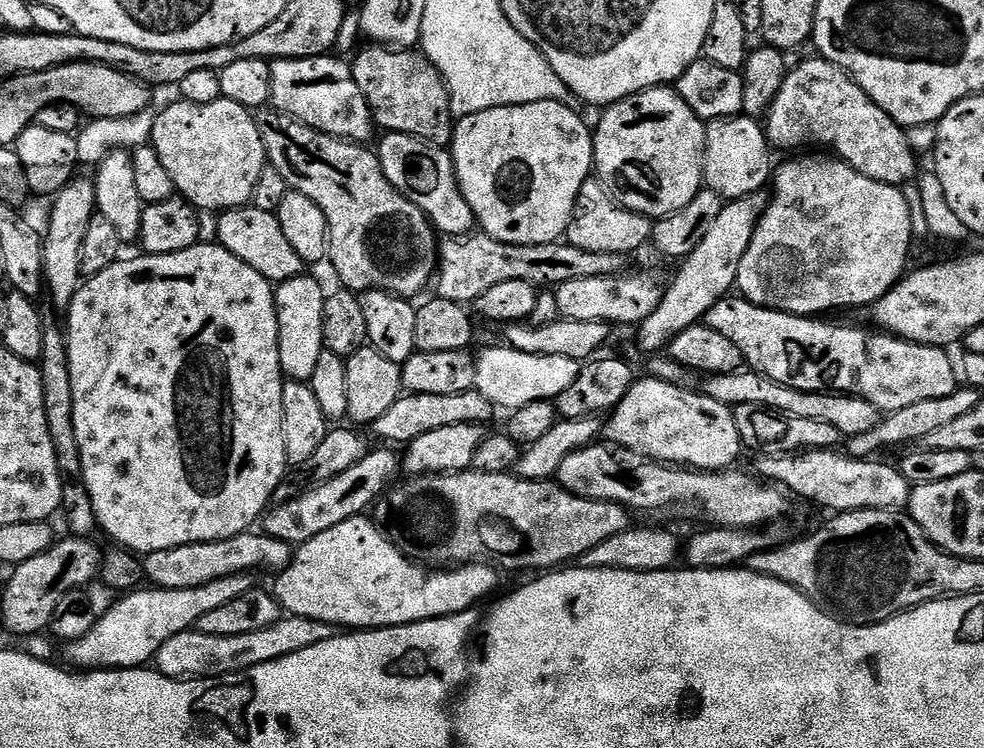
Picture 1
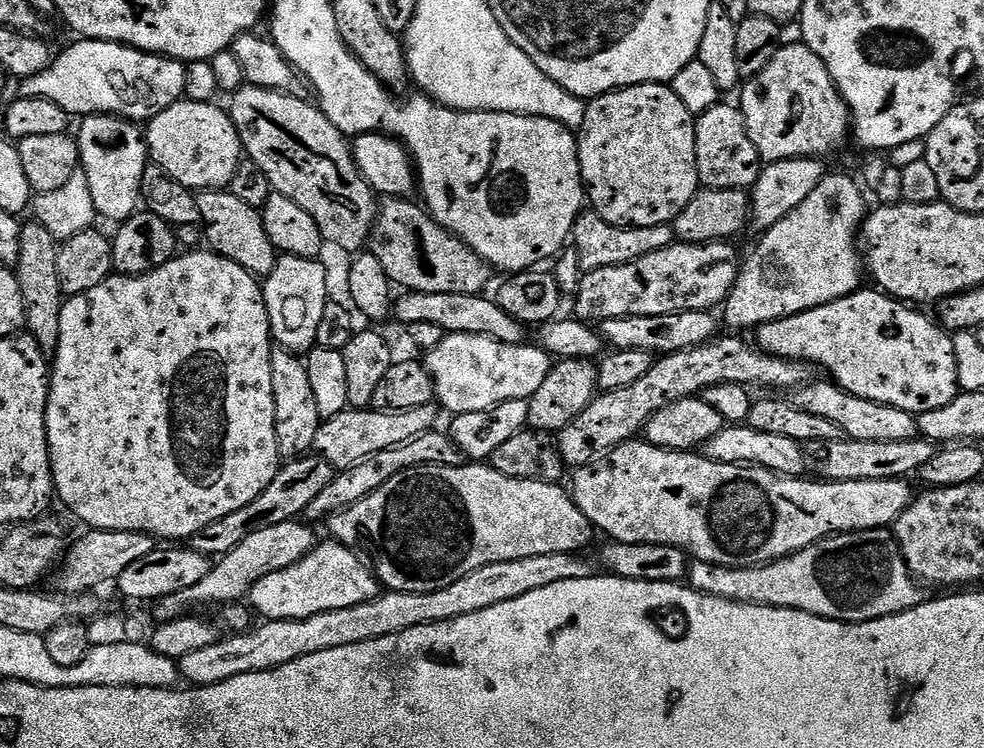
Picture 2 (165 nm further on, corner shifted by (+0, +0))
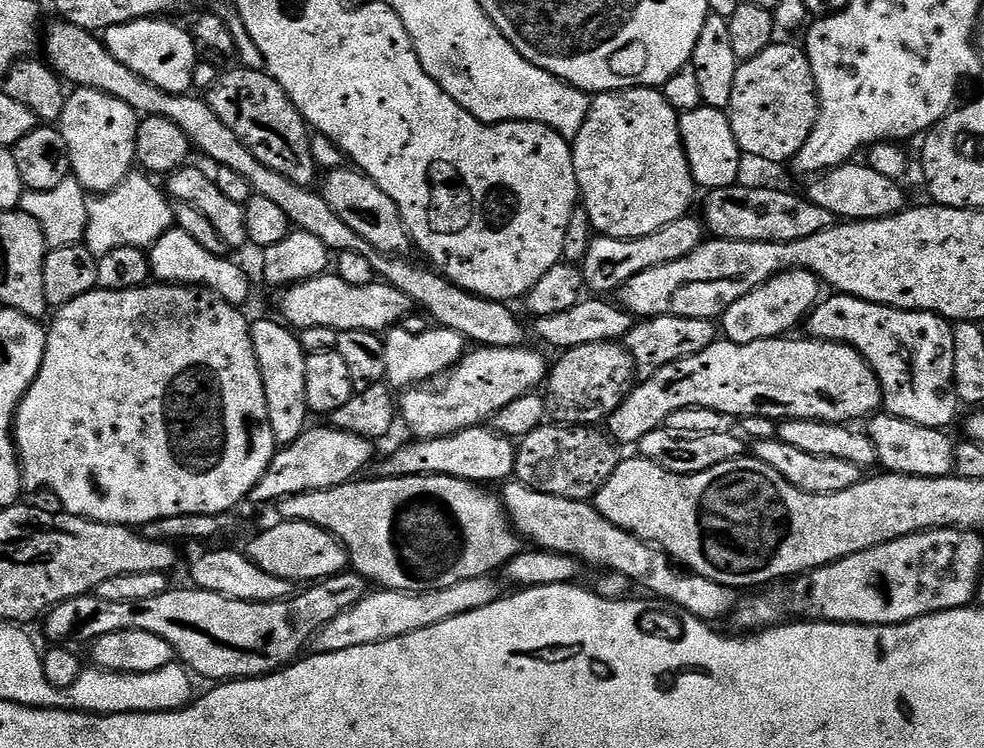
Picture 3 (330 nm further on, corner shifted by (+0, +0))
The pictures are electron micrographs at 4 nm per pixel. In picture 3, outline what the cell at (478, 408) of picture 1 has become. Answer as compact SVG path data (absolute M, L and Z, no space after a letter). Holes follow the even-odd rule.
M309 426L297 440L283 445L273 456L266 474L262 474L262 478L254 486L251 503L268 504L271 500L279 502L299 492L330 490L334 486L355 481L363 473L360 471L371 462L372 448L373 441L358 434L343 432L331 426Z

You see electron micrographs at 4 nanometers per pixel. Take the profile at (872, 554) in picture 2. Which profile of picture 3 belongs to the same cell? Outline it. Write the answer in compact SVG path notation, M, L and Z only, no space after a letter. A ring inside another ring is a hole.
M519 482L505 483L503 488L502 507L508 513L516 535L525 541L533 540L537 549L566 554L575 560L581 560L585 566L594 564L598 568L604 568L600 570L624 576L633 585L641 584L642 587L649 588L653 597L671 602L677 609L694 614L699 620L717 622L723 616L724 619L731 617L738 603L737 589L710 582L710 578L695 574L676 577L677 569L663 548L639 540L634 534L606 522L595 503L554 498L554 494L542 494Z

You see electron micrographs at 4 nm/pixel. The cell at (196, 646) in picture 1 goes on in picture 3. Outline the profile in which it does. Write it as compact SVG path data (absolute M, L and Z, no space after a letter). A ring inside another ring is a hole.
M483 576L482 578L466 578L466 582L458 582L458 586L446 586L446 590L369 591L368 595L362 598L362 602L338 614L334 622L330 622L322 631L316 633L315 651L354 650L354 646L370 646L378 642L386 642L390 638L402 638L402 634L414 634L414 630L426 630L426 626L438 626L438 622L458 618L458 614L470 614L474 610L482 610L482 606L490 606L494 601L501 599L501 585L499 583L496 585L494 581L492 576Z

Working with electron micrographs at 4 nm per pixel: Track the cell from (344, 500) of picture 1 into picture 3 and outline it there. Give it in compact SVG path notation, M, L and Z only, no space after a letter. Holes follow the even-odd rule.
M488 426L467 428L433 440L413 439L411 443L402 445L393 456L385 458L379 472L381 477L449 476L472 484L492 486L488 484L499 485L516 471L516 444Z

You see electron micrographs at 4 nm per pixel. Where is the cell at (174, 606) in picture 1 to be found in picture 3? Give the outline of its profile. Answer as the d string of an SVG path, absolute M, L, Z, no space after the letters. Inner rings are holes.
M280 520L276 522L273 528L258 533L249 542L248 548L246 547L246 555L249 560L254 562L254 566L266 570L266 574L274 574L274 578L282 578L293 582L299 582L299 580L308 580L304 582L327 580L330 576L339 576L341 572L349 567L348 550L339 540L335 540L326 530L322 530L310 522L298 522L297 520Z

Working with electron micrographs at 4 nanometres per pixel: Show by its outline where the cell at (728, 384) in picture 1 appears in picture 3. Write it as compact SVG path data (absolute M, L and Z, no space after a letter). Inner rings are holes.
M887 414L873 415L866 431L874 442L879 467L884 467L881 469L885 473L895 474L901 478L917 476L927 480L953 475L956 444L948 437L947 431L918 426L914 422L906 422L902 418Z

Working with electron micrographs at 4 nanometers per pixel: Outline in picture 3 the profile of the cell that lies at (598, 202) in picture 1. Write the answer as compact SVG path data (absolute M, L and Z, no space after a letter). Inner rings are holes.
M689 214L678 218L678 222L670 222L670 226L662 226L662 230L646 238L619 240L601 235L592 238L582 263L585 289L592 294L615 293L623 284L630 282L634 274L642 274L642 270L650 270L666 262L678 262L678 258L686 258L698 250L698 246L706 239L706 229L694 216Z

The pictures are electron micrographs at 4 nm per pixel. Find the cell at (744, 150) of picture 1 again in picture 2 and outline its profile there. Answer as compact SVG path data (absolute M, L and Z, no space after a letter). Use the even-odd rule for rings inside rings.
M727 102L716 104L696 117L696 161L700 183L704 188L751 189L760 177L762 161L750 134L744 125L744 115L739 107L732 108Z

